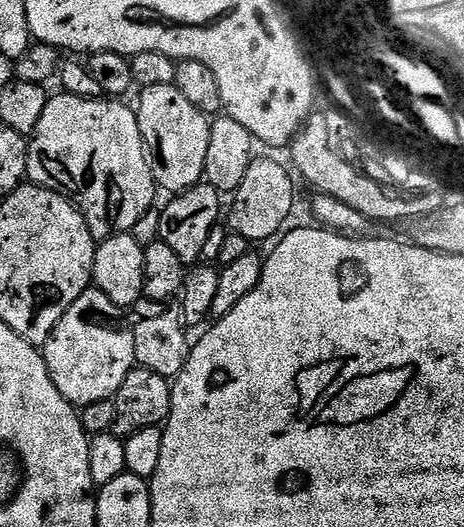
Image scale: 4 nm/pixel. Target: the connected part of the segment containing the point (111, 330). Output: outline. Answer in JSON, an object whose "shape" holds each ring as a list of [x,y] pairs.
{"shape":[[[90,286],[82,296],[75,298],[75,302],[69,307],[67,314],[63,314],[59,326],[55,326],[51,338],[44,344],[43,355],[47,370],[59,390],[59,394],[63,394],[63,398],[67,398],[69,404],[84,406],[114,399],[119,386],[123,386],[123,378],[127,378],[127,374],[133,371],[135,338],[126,325],[124,328],[123,325],[117,324],[120,322],[121,316],[123,316],[122,309],[117,308],[115,302],[111,302],[111,298],[107,298],[107,294],[100,292],[96,286]]]}

